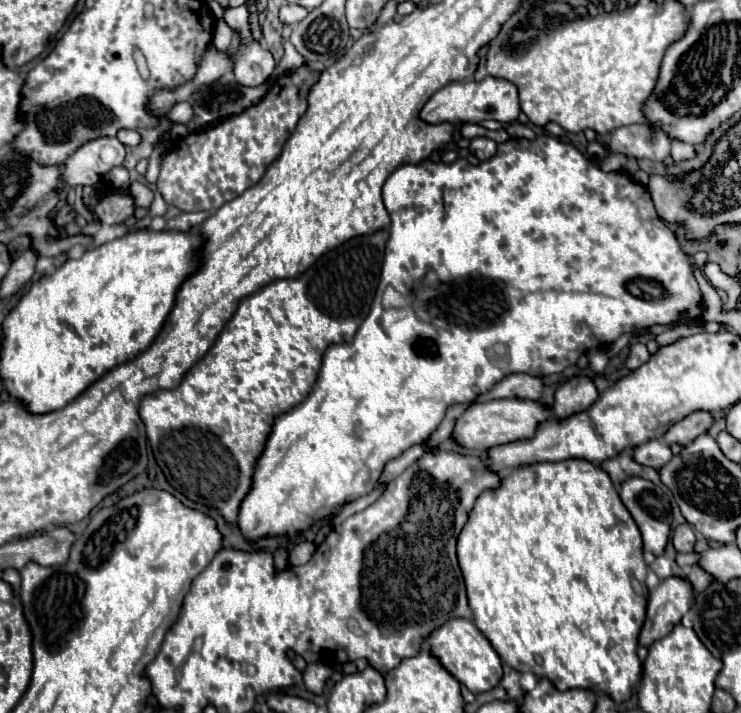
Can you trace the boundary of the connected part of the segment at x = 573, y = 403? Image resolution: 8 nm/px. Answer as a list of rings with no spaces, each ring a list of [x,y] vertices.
[[[574,375],[562,383],[556,391],[556,403],[552,411],[556,417],[568,417],[578,411],[586,411],[598,399],[596,383],[588,375]]]

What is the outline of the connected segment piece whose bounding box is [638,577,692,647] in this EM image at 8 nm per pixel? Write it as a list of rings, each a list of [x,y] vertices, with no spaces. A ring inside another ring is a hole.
[[[664,579],[648,597],[646,621],[640,629],[638,645],[650,647],[654,641],[668,635],[682,615],[690,609],[692,587],[684,579]]]

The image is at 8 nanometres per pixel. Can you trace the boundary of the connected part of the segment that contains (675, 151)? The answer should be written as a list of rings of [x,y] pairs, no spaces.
[[[672,141],[672,159],[676,163],[680,161],[686,161],[686,159],[692,159],[696,157],[696,149],[692,145],[686,145],[686,143],[680,143],[680,141]]]

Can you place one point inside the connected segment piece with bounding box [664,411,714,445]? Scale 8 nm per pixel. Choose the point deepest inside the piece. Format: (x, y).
(687, 430)

